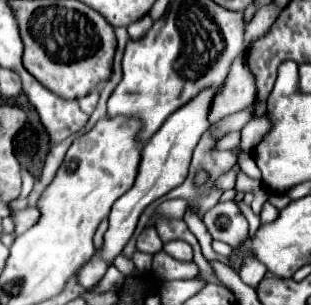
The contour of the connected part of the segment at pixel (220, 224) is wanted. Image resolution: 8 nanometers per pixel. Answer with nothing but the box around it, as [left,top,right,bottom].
[203,201,249,247]

